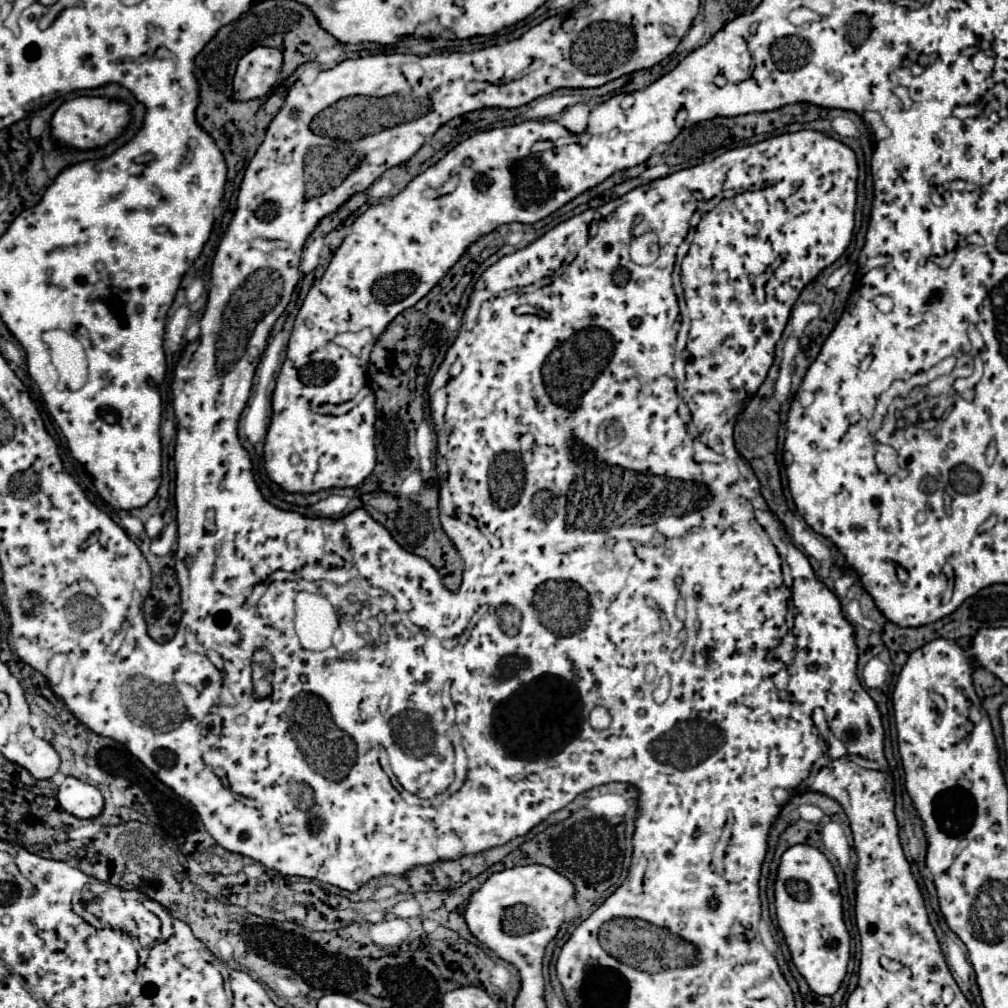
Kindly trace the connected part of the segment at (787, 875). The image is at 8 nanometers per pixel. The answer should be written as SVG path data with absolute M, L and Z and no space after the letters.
M790 847L782 855L774 893L778 925L784 933L796 969L814 993L834 995L846 977L850 961L850 935L842 917L840 885L830 861L816 847Z

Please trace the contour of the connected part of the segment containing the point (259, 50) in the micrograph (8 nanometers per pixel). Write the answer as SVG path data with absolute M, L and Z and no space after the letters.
M254 47L240 57L234 73L232 99L250 101L264 97L280 79L282 53L274 47Z

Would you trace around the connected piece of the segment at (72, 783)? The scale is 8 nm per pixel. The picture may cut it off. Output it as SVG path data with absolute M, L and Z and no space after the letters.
M66 777L58 791L58 803L62 809L80 819L94 819L104 809L104 797L94 787L80 779Z

